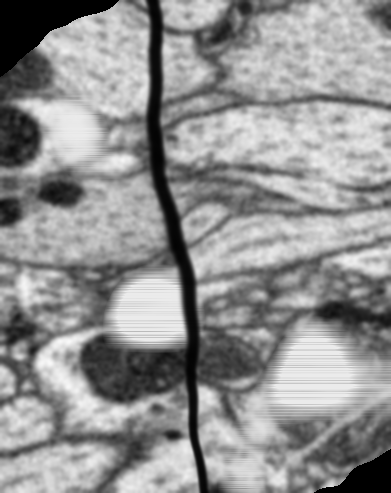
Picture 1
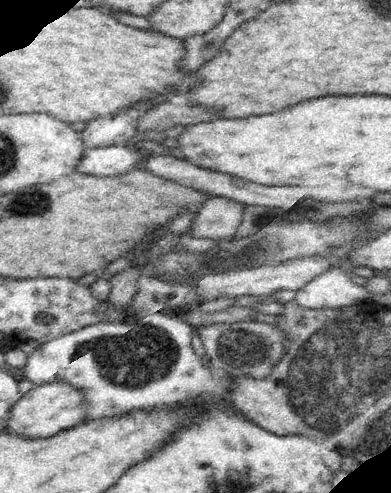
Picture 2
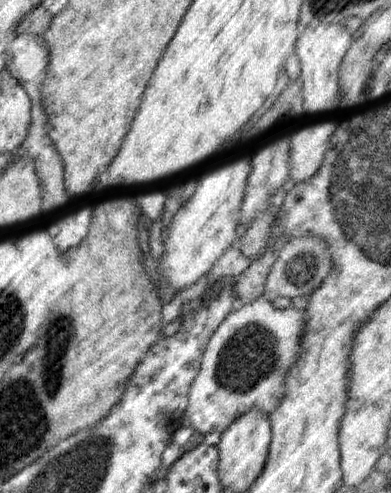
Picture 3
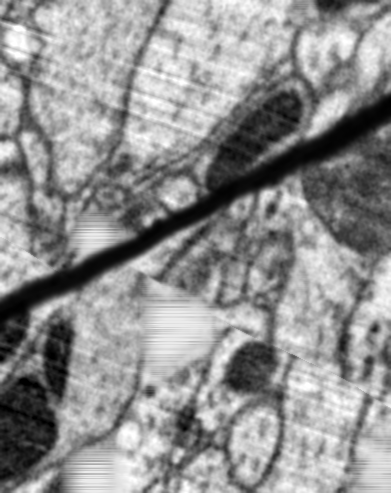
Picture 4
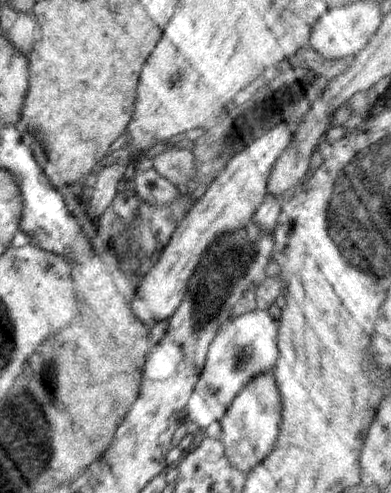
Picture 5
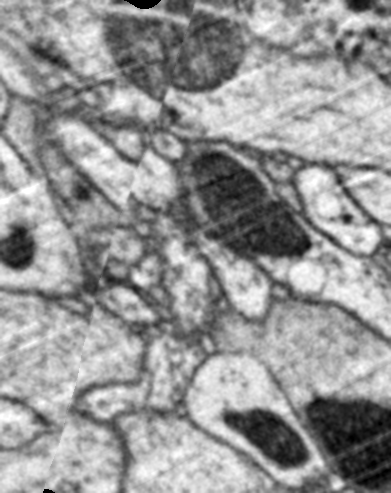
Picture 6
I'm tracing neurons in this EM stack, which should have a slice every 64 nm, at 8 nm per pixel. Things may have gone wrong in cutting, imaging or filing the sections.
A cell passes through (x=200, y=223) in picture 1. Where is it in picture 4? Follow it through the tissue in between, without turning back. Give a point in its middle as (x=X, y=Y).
(x=180, y=195)

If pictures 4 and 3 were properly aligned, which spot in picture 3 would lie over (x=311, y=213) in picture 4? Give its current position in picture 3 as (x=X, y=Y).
(x=340, y=231)

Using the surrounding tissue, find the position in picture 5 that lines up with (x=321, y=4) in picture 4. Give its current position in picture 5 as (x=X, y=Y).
(x=335, y=0)

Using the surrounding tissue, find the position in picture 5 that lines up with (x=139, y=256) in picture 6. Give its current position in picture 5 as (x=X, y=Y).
(x=163, y=171)

